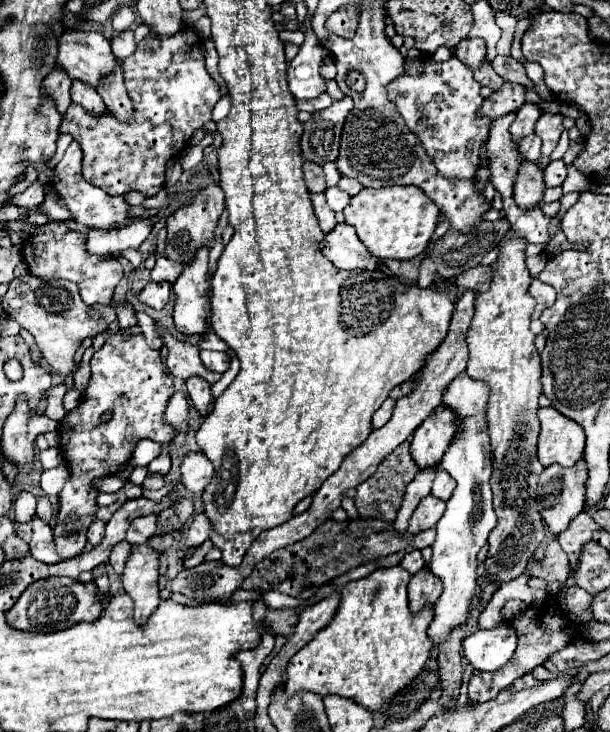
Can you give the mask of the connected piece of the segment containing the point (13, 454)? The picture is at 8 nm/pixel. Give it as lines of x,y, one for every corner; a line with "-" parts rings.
21,398
3,428
1,450
5,460
9,460
19,472
33,470
35,438
49,430
57,430
57,422
49,420
47,416
31,414
25,398

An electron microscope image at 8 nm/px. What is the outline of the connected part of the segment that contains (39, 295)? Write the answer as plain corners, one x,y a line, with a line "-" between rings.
25,274
21,278
15,278
9,284
7,294
3,296
3,308
15,316
15,320
21,324
21,328
29,330
51,366
51,370
61,376
73,376
77,372
75,352
87,338
95,338
107,326
115,320
115,310
111,306
87,306
79,290
69,280
57,280
57,282
41,282
39,278

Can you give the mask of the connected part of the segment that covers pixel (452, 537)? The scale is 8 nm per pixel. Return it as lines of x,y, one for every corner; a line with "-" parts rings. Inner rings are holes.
465,372
459,374
445,390
443,404
457,412
463,420
459,426
461,436
457,442
449,446
445,452
441,466
457,480
457,488
447,502
447,510
443,518
437,522
437,538
433,542
433,556
429,568
437,578
443,582
443,594
433,606
435,618
429,624
429,636
433,638
431,656
437,656
437,644
449,638
449,632
457,624
467,622
469,614
469,600
475,594
475,580
477,580
477,552
487,542
489,532
495,528
497,518
491,506
491,448
487,436
487,422
485,422
485,404
487,404
489,388
477,380
471,380

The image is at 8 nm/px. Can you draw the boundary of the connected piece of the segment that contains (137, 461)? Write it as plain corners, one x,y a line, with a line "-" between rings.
139,440
133,456
131,456
131,466
147,466
153,458
157,458
161,454
161,448
157,442
153,440

